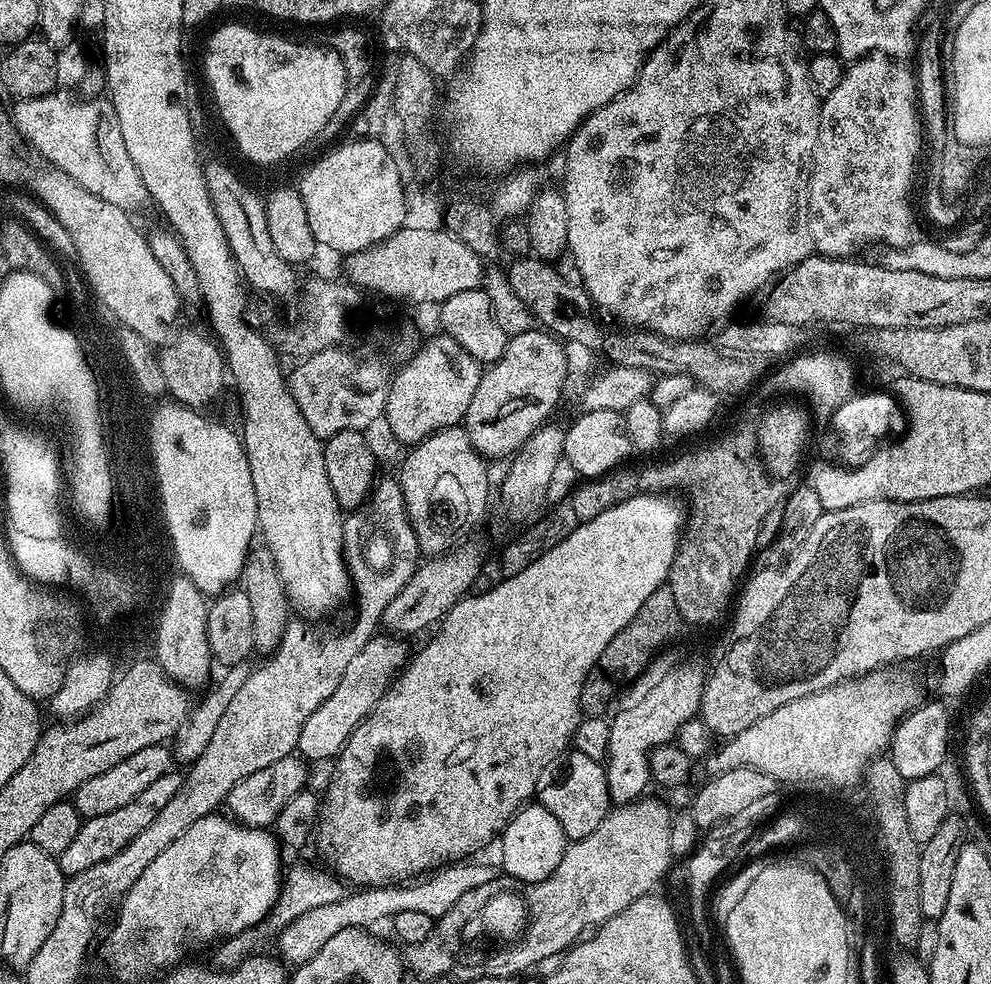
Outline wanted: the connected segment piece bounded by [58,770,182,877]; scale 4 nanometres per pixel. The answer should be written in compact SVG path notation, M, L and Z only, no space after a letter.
M175 770L166 771L158 778L154 778L154 782L150 782L150 786L146 786L146 790L142 790L142 794L134 798L134 802L126 802L126 806L114 810L114 814L87 817L81 823L74 842L70 842L70 846L66 846L66 850L62 850L58 857L65 877L77 876L84 870L90 870L90 866L98 866L100 862L114 858L114 854L118 854L129 842L138 838L138 834L142 834L142 830L146 830L146 826L150 826L150 822L158 818L158 813L166 806L166 802L170 802L170 798L178 794L181 783L181 773L178 774Z

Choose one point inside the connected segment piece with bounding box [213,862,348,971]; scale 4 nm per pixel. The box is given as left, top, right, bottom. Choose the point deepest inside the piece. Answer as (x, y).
(304, 887)

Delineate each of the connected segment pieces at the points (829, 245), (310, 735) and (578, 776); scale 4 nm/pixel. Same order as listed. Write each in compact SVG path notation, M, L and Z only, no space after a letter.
M874 52L869 55L862 57L860 60L851 61L844 69L844 77L842 82L838 82L837 88L832 91L829 96L823 97L822 103L820 105L820 121L818 122L818 142L814 146L812 151L812 175L808 178L808 221L810 222L810 234L812 235L812 243L814 245L815 251L821 256L830 256L833 258L852 258L857 255L856 252L859 250L863 244L868 244L873 240L874 243L880 244L884 243L889 249L902 249L902 242L906 240L906 233L908 232L907 224L907 212L905 212L904 204L904 191L908 185L909 169L912 167L913 152L916 151L916 130L915 124L917 124L916 113L918 111L918 101L917 101L917 77L914 75L913 69L904 68L905 66L901 61L891 57L885 56L882 52Z
M377 634L373 636L358 654L354 654L351 662L346 662L346 671L342 674L342 682L334 689L334 694L306 718L306 726L302 726L302 734L298 734L296 743L299 755L305 761L328 760L340 755L344 743L350 734L374 710L374 706L382 698L382 694L389 684L396 679L398 673L410 659L410 651L403 639L391 634Z
M573 751L567 760L568 769L565 770L564 777L553 784L545 783L539 789L538 803L546 810L550 810L554 818L558 818L564 835L569 841L574 841L586 838L586 834L594 834L594 830L598 830L598 826L602 826L602 822L608 817L608 776L601 761L588 758L580 752Z

